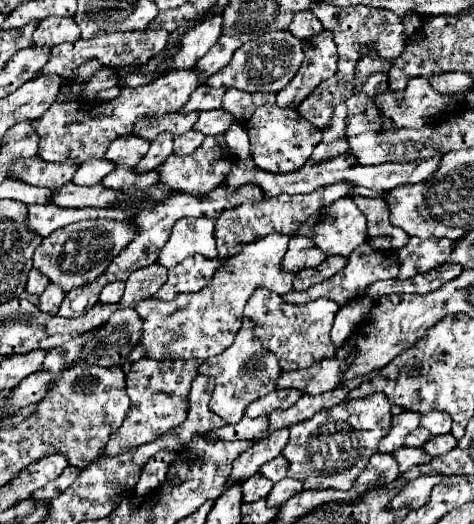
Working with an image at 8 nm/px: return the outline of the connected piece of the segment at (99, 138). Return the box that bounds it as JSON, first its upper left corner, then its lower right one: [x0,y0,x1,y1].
[33,69,203,163]

